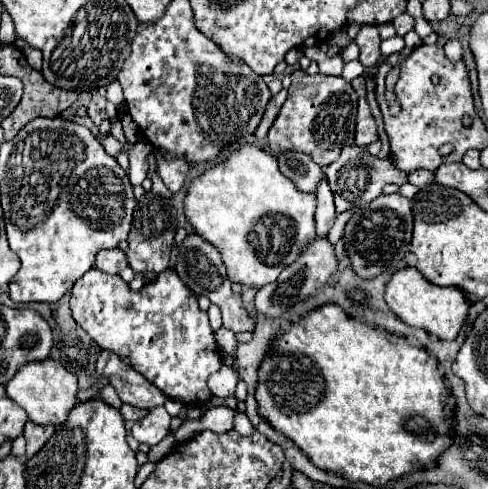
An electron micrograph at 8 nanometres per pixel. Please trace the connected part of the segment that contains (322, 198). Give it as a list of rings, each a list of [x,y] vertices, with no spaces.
[[[323,181],[323,185],[319,185],[319,193],[315,193],[315,197],[317,197],[317,213],[315,213],[317,235],[319,237],[327,237],[331,227],[335,225],[335,219],[337,219],[333,193],[331,193],[327,181]]]

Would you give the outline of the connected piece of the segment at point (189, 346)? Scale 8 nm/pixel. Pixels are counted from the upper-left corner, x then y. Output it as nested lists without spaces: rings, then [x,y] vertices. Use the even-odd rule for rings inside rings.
[[[89,269],[71,291],[71,313],[77,325],[81,325],[87,335],[101,347],[117,353],[121,359],[127,359],[129,365],[139,371],[147,381],[151,381],[165,397],[181,401],[183,405],[197,407],[207,403],[213,393],[207,385],[207,379],[217,373],[223,365],[221,351],[215,343],[209,317],[199,309],[197,297],[187,289],[173,269],[165,269],[157,275],[153,283],[147,283],[143,289],[133,291],[121,277],[111,277],[99,273],[99,269]]]

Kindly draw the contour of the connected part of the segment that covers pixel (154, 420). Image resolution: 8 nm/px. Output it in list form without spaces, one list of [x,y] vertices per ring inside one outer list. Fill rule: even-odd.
[[[155,407],[149,411],[145,419],[133,425],[131,433],[141,445],[155,447],[169,433],[169,421],[171,421],[171,415],[165,411],[165,407]]]

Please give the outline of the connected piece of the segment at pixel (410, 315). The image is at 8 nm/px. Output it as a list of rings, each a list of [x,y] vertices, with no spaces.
[[[415,267],[399,269],[391,281],[387,283],[385,301],[389,309],[407,325],[423,329],[427,333],[437,335],[439,339],[453,341],[459,335],[459,329],[467,321],[469,315],[469,303],[465,295],[457,287],[437,287],[431,281],[427,281]]]

